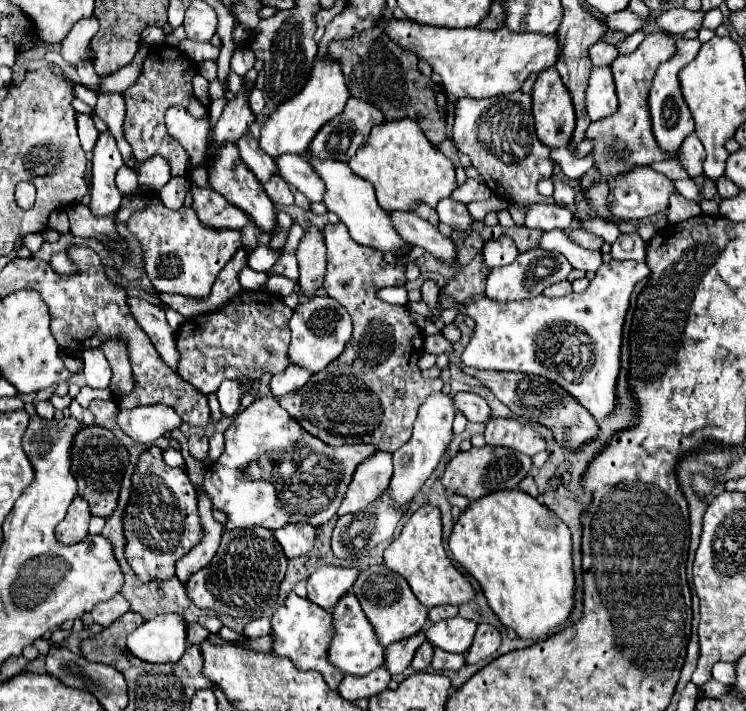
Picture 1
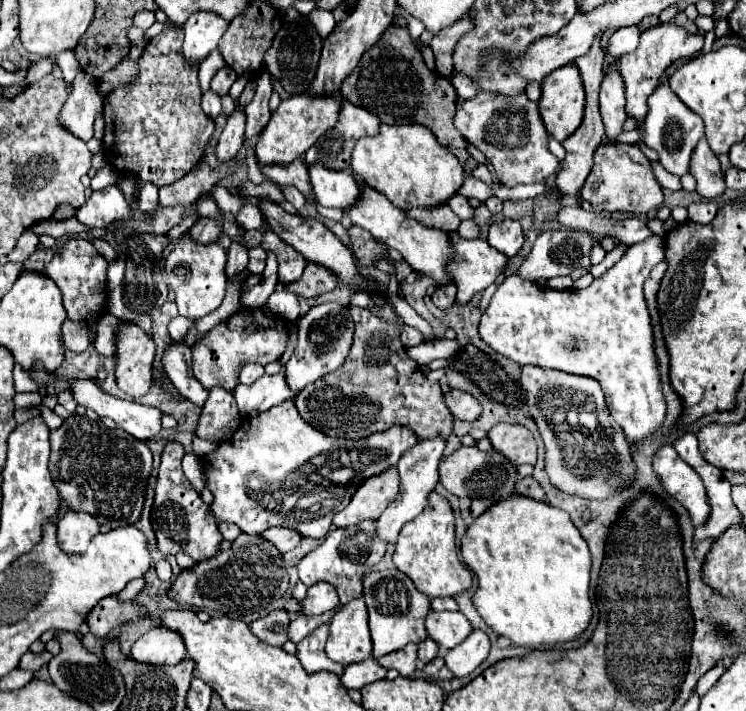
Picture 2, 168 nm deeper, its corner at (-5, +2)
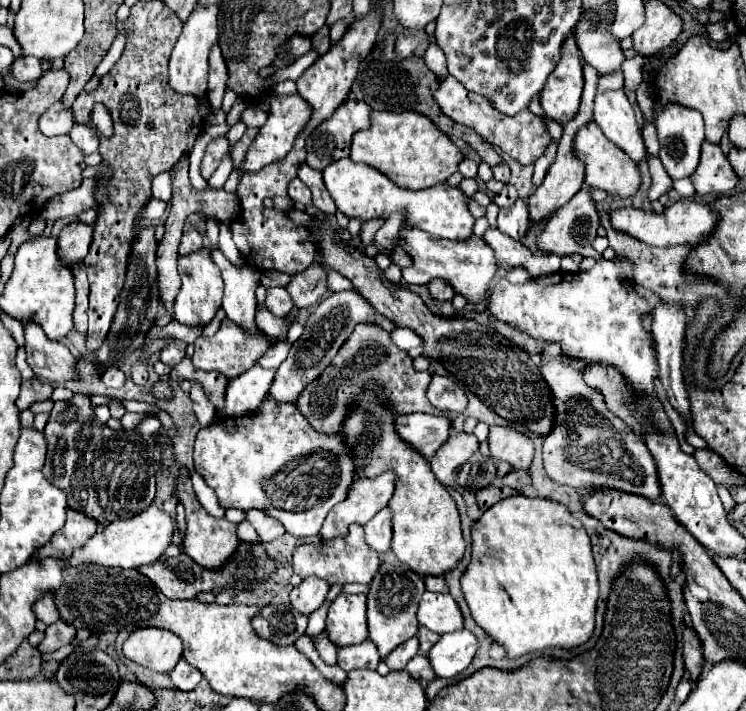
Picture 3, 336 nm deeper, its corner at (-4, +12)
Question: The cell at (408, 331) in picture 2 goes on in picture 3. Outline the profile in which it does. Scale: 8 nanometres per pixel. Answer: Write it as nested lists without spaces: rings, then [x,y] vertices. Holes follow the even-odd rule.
[[[346,290],[346,292],[334,292],[332,296],[324,298],[320,304],[310,308],[310,316],[304,324],[304,332],[302,338],[296,340],[290,346],[290,354],[284,360],[284,364],[280,364],[274,384],[270,388],[270,396],[278,402],[296,402],[298,394],[304,390],[304,386],[308,382],[312,382],[314,378],[318,378],[324,368],[332,362],[332,358],[336,356],[336,352],[340,350],[340,346],[348,340],[348,336],[352,334],[354,326],[360,322],[374,322],[380,324],[384,330],[392,332],[394,328],[398,328],[392,320],[384,318],[382,314],[378,314],[376,310],[372,310],[372,306],[356,292],[356,290]]]

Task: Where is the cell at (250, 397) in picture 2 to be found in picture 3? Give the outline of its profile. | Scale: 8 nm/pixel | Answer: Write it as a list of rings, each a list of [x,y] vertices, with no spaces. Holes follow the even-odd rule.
[[[252,366],[242,376],[228,382],[226,388],[226,414],[228,416],[246,416],[256,412],[268,388],[272,386],[276,370],[266,370]]]

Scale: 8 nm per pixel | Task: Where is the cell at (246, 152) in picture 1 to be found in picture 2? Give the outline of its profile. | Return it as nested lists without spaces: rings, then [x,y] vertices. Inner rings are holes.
[[[295,160],[293,164],[287,166],[261,166],[261,170],[279,186],[295,186],[307,200],[315,200],[309,170],[303,160]]]

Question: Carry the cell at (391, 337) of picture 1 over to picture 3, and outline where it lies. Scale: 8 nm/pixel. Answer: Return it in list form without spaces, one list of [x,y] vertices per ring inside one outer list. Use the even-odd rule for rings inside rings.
[[[356,324],[352,336],[344,342],[344,348],[336,354],[336,360],[322,372],[320,380],[312,380],[304,392],[300,392],[300,400],[296,400],[298,410],[308,418],[312,428],[318,432],[330,434],[338,432],[346,420],[346,414],[356,406],[356,400],[362,396],[362,390],[376,382],[378,398],[390,400],[392,414],[410,414],[410,412],[426,412],[436,416],[446,416],[448,420],[454,418],[452,412],[444,412],[432,408],[430,400],[426,398],[426,388],[430,384],[430,372],[418,372],[412,366],[412,358],[406,350],[400,350],[390,334],[382,330],[378,324]]]

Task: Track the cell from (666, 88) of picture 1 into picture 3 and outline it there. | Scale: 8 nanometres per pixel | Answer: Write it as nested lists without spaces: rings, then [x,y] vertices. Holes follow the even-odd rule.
[[[664,104],[664,108],[654,118],[654,126],[660,140],[660,160],[670,178],[678,180],[690,176],[698,166],[700,146],[704,142],[704,120],[700,112],[684,108],[680,104]]]

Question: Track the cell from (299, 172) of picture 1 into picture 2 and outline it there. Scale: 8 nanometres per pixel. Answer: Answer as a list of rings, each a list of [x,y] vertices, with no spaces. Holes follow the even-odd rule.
[[[309,166],[311,184],[321,206],[349,210],[361,198],[361,182],[351,172],[325,170],[325,166]]]

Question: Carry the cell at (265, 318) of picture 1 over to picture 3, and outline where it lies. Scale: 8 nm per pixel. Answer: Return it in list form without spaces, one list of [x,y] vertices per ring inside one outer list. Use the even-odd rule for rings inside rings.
[[[224,318],[218,332],[212,336],[212,338],[198,338],[196,344],[194,344],[194,356],[192,356],[192,364],[198,368],[198,370],[216,370],[216,372],[222,372],[228,380],[244,374],[246,370],[250,370],[256,362],[258,356],[262,356],[268,348],[272,346],[272,342],[266,338],[266,336],[256,336],[256,338],[250,338],[248,332],[244,332],[244,328],[240,328],[240,324],[234,324],[232,320]]]

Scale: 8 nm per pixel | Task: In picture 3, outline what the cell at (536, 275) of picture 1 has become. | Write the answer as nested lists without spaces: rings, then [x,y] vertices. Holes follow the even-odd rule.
[[[582,188],[566,206],[562,206],[560,210],[556,210],[550,220],[546,222],[546,228],[542,230],[542,234],[536,238],[536,246],[540,252],[548,252],[548,254],[558,254],[558,256],[572,256],[572,254],[580,254],[580,256],[590,256],[590,258],[600,258],[600,254],[592,248],[594,238],[598,236],[596,230],[600,226],[600,218],[596,212],[596,204],[590,198],[590,188]]]

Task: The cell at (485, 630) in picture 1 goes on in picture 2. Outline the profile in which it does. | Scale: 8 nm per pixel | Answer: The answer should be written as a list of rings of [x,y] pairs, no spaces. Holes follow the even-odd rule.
[[[473,630],[465,642],[455,646],[453,650],[447,650],[443,654],[445,666],[453,672],[455,678],[463,678],[471,674],[489,654],[489,638],[481,630]]]

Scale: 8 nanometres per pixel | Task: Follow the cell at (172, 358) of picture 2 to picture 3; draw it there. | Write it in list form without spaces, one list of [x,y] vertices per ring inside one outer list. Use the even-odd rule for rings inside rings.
[[[192,384],[192,392],[190,392],[190,398],[194,402],[194,414],[198,418],[198,422],[202,426],[210,426],[216,418],[216,408],[214,404],[204,396],[204,388],[200,388],[198,384]]]

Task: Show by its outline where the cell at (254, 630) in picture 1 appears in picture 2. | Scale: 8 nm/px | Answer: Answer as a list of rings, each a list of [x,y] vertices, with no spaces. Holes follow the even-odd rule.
[[[273,610],[271,614],[267,614],[261,620],[255,620],[249,624],[251,632],[265,644],[273,644],[273,646],[283,646],[289,638],[287,638],[287,630],[289,630],[289,622],[291,616],[285,610]]]

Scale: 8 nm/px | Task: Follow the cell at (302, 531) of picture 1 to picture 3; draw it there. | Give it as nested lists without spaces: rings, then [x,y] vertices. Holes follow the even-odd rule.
[[[248,510],[246,520],[258,532],[258,542],[272,542],[272,540],[276,540],[276,538],[286,534],[286,530],[280,524],[280,520],[272,518],[272,516],[268,516],[268,514],[260,512],[260,510]]]

